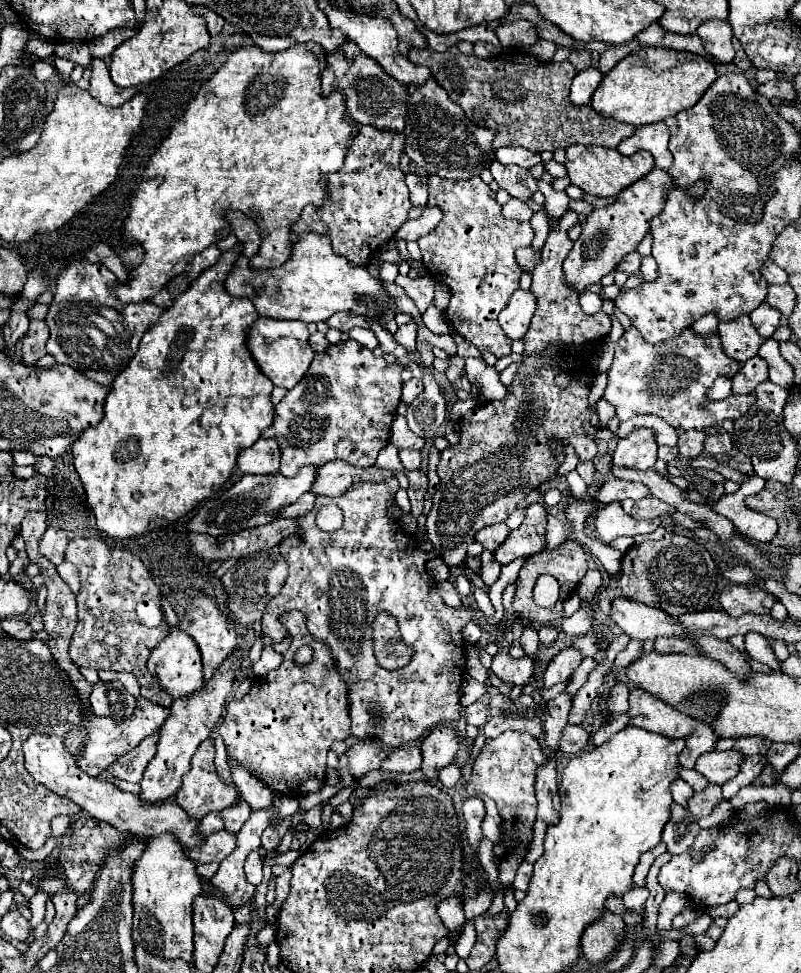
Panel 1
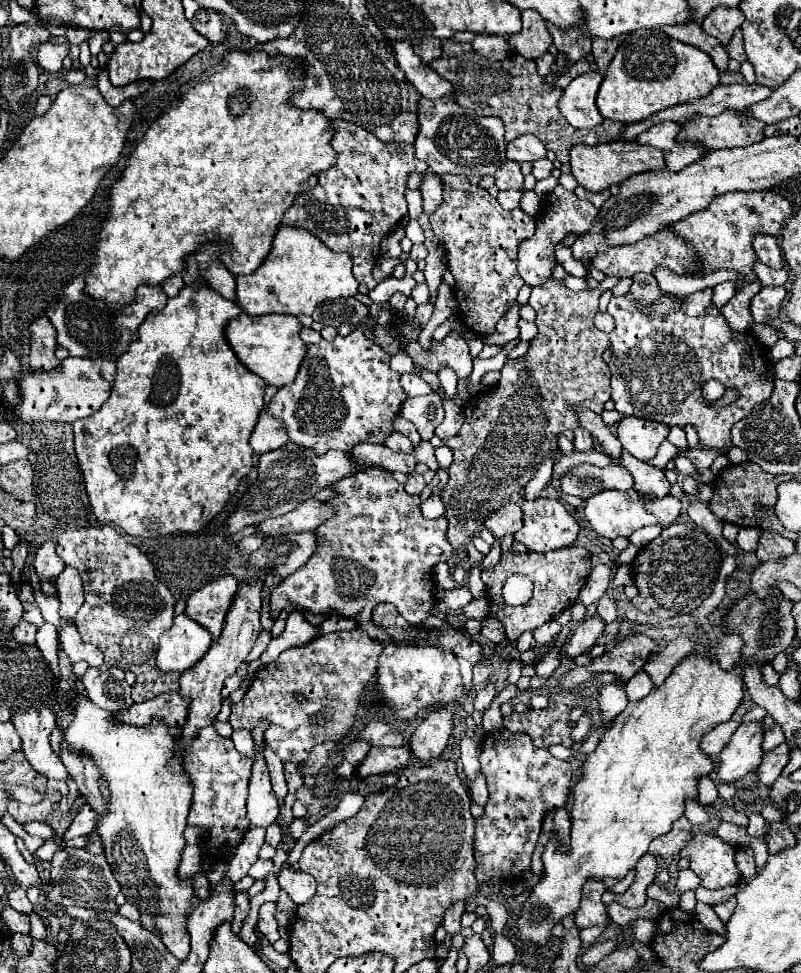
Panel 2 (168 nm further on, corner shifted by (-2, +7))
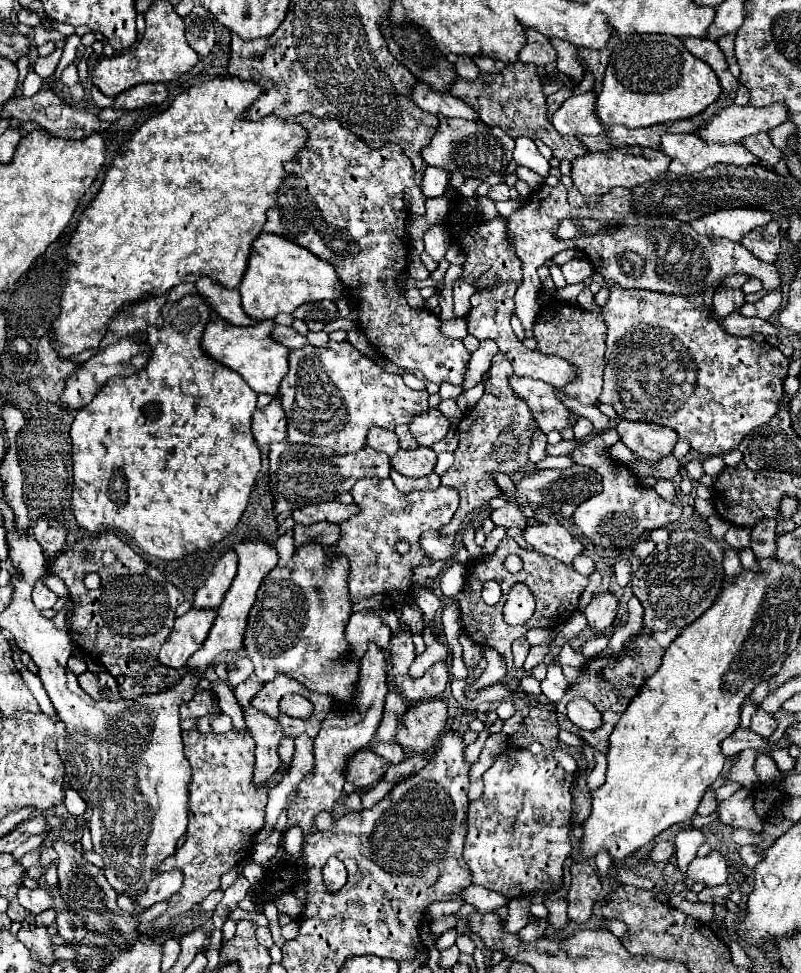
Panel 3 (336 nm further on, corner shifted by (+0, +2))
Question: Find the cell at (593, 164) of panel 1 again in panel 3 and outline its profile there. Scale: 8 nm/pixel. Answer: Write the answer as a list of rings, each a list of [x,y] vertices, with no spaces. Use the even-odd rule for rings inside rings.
[[[627,147],[623,151],[609,151],[609,153],[587,153],[583,157],[573,159],[573,169],[571,169],[571,179],[579,193],[589,199],[589,197],[599,197],[611,191],[613,187],[625,187],[633,189],[637,185],[643,185],[645,181],[655,179],[659,173],[669,169],[671,159],[663,155],[657,149],[643,149],[643,147]]]

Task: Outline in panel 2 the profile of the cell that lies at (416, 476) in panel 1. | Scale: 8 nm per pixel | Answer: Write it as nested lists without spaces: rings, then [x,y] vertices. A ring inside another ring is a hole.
[[[425,470],[425,472],[411,472],[407,474],[407,482],[405,482],[405,492],[407,494],[421,494],[421,490],[433,480],[435,472],[433,470]]]

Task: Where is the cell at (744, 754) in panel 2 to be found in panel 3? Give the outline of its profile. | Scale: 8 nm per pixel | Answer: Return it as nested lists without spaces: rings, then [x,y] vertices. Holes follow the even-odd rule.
[[[757,709],[757,713],[755,713],[753,719],[751,719],[749,729],[751,729],[753,733],[757,733],[761,739],[769,739],[769,737],[773,735],[773,731],[777,729],[777,721],[773,719],[771,713],[765,713],[765,711]]]

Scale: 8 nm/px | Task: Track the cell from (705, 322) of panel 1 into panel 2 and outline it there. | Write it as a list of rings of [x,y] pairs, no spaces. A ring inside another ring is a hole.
[[[721,282],[715,286],[715,294],[713,294],[713,304],[717,308],[725,306],[735,294],[735,282]]]

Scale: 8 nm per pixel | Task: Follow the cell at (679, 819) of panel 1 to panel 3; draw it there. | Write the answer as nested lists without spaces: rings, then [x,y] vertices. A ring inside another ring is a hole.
[[[663,841],[663,843],[657,843],[651,851],[649,851],[649,859],[651,861],[659,861],[659,863],[667,863],[669,857],[675,853],[675,847],[671,841]]]

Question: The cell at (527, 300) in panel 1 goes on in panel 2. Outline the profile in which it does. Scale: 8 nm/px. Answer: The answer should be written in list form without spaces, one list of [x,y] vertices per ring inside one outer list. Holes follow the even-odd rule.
[[[515,304],[515,306],[509,308],[507,314],[497,322],[495,332],[489,334],[489,336],[485,336],[483,342],[485,342],[485,344],[491,344],[491,346],[503,346],[503,344],[507,344],[507,342],[513,340],[515,336],[519,336],[519,326],[517,326],[517,322],[519,322],[519,306]]]

